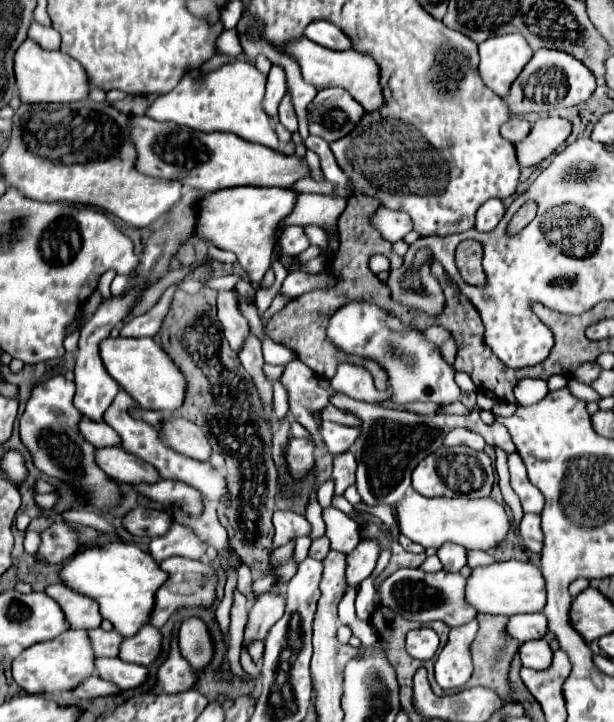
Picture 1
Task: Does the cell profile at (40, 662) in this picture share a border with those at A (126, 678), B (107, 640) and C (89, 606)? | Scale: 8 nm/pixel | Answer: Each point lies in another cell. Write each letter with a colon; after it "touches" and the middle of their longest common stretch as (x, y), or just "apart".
A: touches (94, 665)
B: touches (90, 644)
C: touches (78, 628)

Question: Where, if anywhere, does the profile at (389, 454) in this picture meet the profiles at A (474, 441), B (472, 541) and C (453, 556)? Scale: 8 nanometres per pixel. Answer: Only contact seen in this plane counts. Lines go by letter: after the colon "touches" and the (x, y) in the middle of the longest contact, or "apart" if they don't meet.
A: touches (465, 429)
B: touches (402, 497)
C: apart

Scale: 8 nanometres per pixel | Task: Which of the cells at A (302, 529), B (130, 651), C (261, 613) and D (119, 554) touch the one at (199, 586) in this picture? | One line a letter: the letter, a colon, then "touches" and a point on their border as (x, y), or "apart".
A: apart
B: touches (152, 626)
C: apart
D: touches (156, 591)

